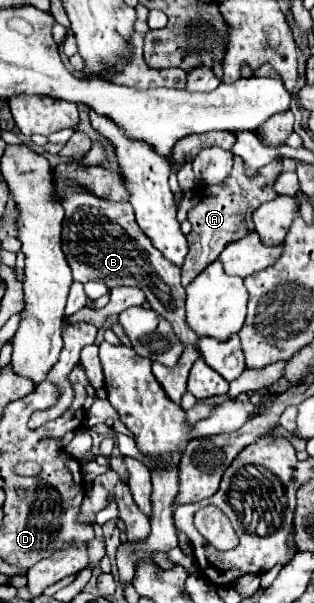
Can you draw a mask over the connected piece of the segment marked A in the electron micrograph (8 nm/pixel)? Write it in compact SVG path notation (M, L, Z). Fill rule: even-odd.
M234 157L234 167L232 167L232 173L226 177L226 181L212 185L212 187L202 187L204 193L200 197L200 203L188 211L188 221L192 223L192 231L186 235L190 253L186 255L186 263L182 265L182 285L184 287L196 275L200 275L212 261L216 261L228 243L242 239L246 233L254 231L252 213L262 203L272 201L276 197L274 181L280 175L280 171L282 171L282 163L274 161L270 165L264 165L250 177L244 171L242 157Z

